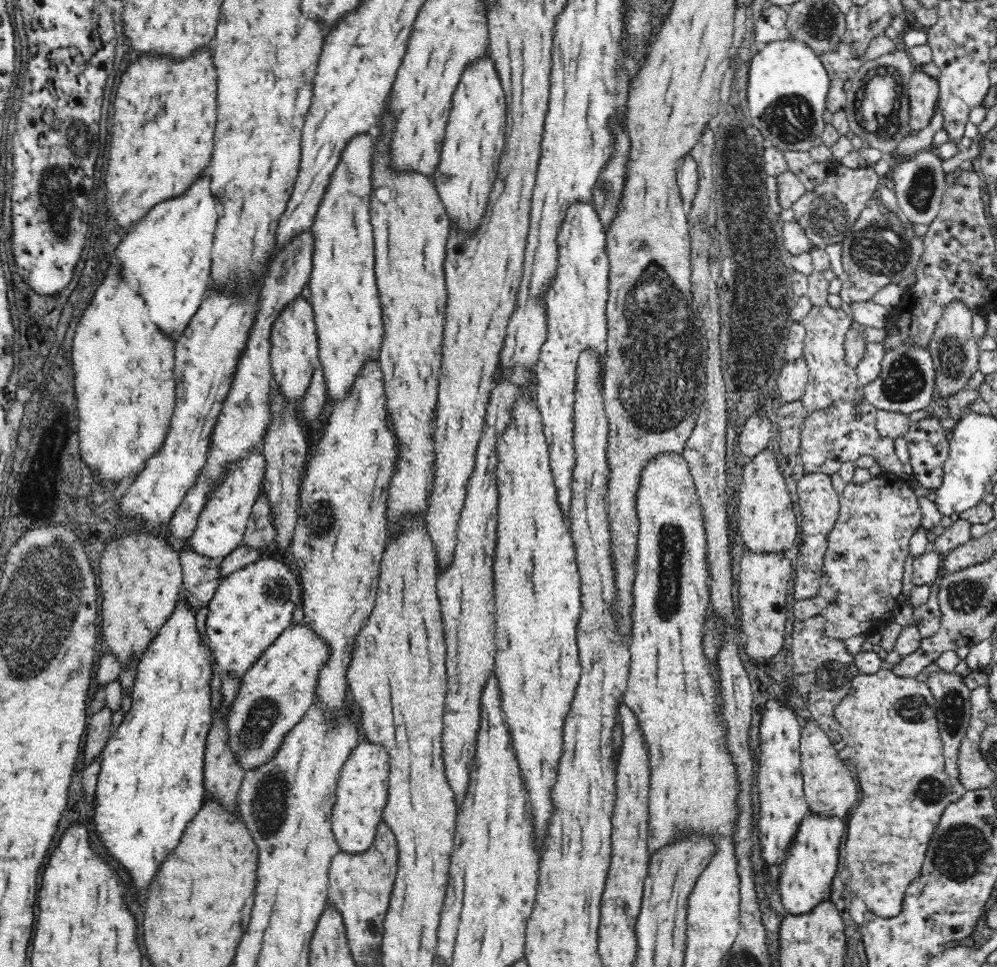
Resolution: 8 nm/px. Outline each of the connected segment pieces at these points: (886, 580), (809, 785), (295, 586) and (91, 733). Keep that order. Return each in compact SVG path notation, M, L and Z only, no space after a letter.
M882 471L870 480L856 484L847 483L839 495L839 516L828 534L819 594L827 602L824 630L827 636L845 641L851 636L864 635L881 623L883 614L895 610L902 600L902 573L909 554L909 540L921 527L922 513L918 497L911 485L899 475Z
M814 720L802 722L802 734L800 740L801 773L803 774L803 791L808 804L809 812L815 812L818 816L838 816L846 818L848 810L858 800L858 786L854 778L850 776L848 768L838 758L838 752L834 750L830 738L824 734L824 730Z
M278 556L261 558L228 574L207 606L205 634L216 670L242 679L264 650L290 626L302 592L297 574Z
M104 706L93 714L86 728L86 743L84 744L84 764L92 764L96 756L101 756L101 751L110 739L110 723L112 712Z

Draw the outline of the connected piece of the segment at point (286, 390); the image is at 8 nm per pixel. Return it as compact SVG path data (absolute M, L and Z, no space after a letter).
M301 295L292 300L292 304L288 304L276 316L276 320L272 324L270 344L273 382L277 384L281 395L285 396L285 400L298 405L310 386L314 368L319 364L318 334L313 308Z

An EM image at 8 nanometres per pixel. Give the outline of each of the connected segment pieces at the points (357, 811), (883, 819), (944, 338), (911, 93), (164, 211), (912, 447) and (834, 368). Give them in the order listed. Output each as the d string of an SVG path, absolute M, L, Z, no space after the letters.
M364 741L356 745L340 769L336 785L335 803L331 814L331 827L339 850L358 854L366 852L374 842L376 828L383 820L388 800L389 756L381 744Z
M878 670L876 674L864 674L856 676L851 681L851 688L847 696L836 706L835 717L837 721L850 732L850 738L854 742L854 750L856 750L856 772L858 772L858 780L860 780L860 790L864 790L864 798L860 800L860 804L854 808L850 820L848 820L848 832L846 832L846 866L850 870L850 880L848 880L848 888L862 900L866 902L866 906L870 914L876 914L882 918L892 918L897 915L900 910L900 902L904 898L904 890L906 886L920 874L920 864L924 860L924 852L928 846L928 840L932 838L934 826L938 826L938 820L942 816L942 812L946 810L948 804L956 802L960 798L954 798L952 794L952 784L948 780L948 774L944 772L944 754L942 754L942 742L940 742L940 734L938 734L939 720L937 719L936 700L926 685L926 682L918 682L915 677L896 676L890 670Z
M955 300L944 309L942 318L936 326L932 342L927 347L936 373L934 394L932 394L933 402L944 400L943 398L964 389L968 384L968 379L978 370L981 350L978 348L978 340L973 334L972 316L974 316L974 311L968 309L962 301Z
M917 69L910 77L907 91L910 106L908 134L912 134L928 126L939 102L939 84L936 78Z
M196 180L192 188L174 200L154 206L116 248L122 276L144 296L152 322L174 340L182 336L190 318L206 297L211 282L212 249L218 222L218 198L212 198L210 180Z
M930 416L913 421L903 438L906 440L907 452L910 456L909 465L912 466L915 482L926 489L938 489L943 482L943 466L947 462L950 450L949 436L940 425L940 420Z
M813 305L803 318L806 336L804 339L803 359L809 368L809 380L804 394L799 400L807 412L824 410L832 406L836 400L847 400L851 404L860 404L865 400L863 386L857 377L857 371L844 361L844 340L851 329L852 318L841 308L834 309L830 305Z

